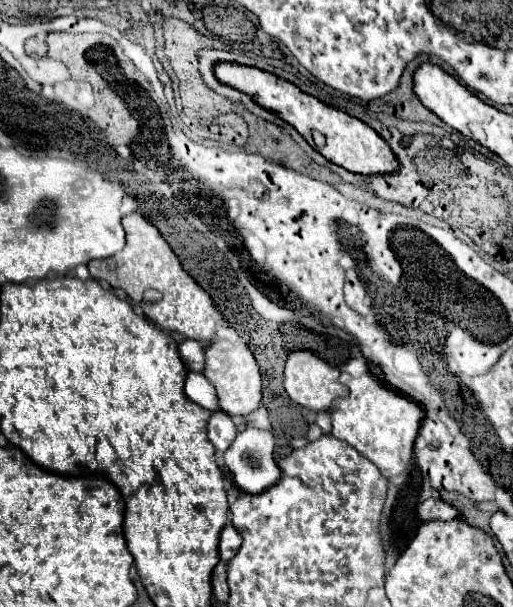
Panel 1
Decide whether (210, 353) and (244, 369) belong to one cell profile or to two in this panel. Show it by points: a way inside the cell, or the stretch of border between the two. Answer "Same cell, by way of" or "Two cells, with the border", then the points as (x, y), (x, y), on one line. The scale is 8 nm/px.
Same cell, by way of (228, 359)

